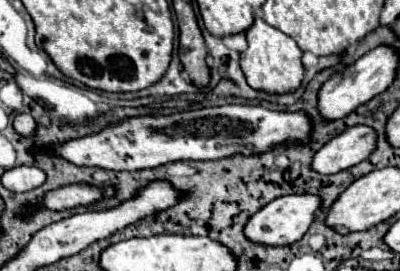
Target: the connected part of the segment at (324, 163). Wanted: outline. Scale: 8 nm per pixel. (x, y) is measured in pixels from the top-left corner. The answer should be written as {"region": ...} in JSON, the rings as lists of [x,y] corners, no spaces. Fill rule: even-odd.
{"region":[[[352,126],[346,128],[342,134],[334,136],[330,142],[326,142],[312,158],[310,168],[318,174],[336,174],[342,172],[346,168],[352,168],[356,164],[360,164],[364,158],[368,158],[368,154],[376,148],[376,132],[368,126]]]}

